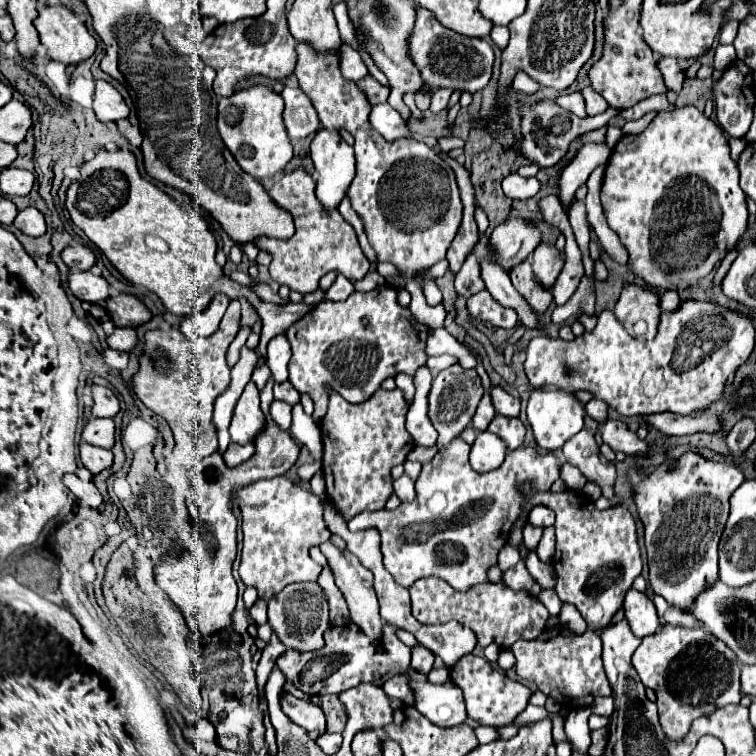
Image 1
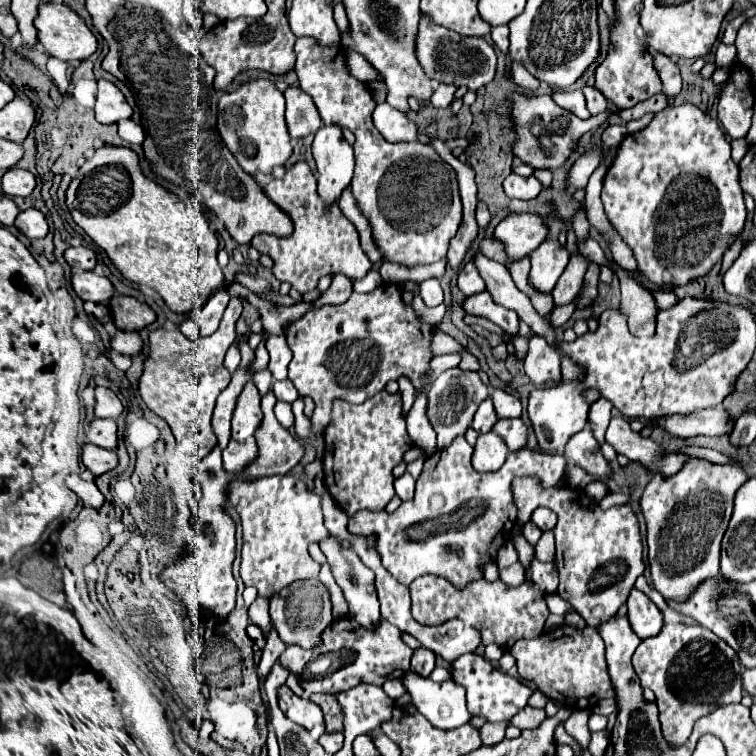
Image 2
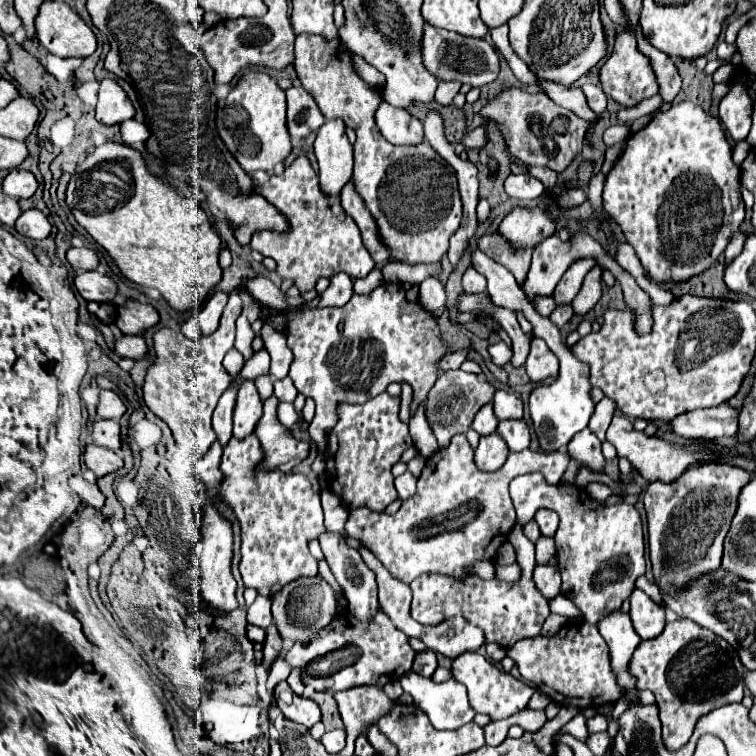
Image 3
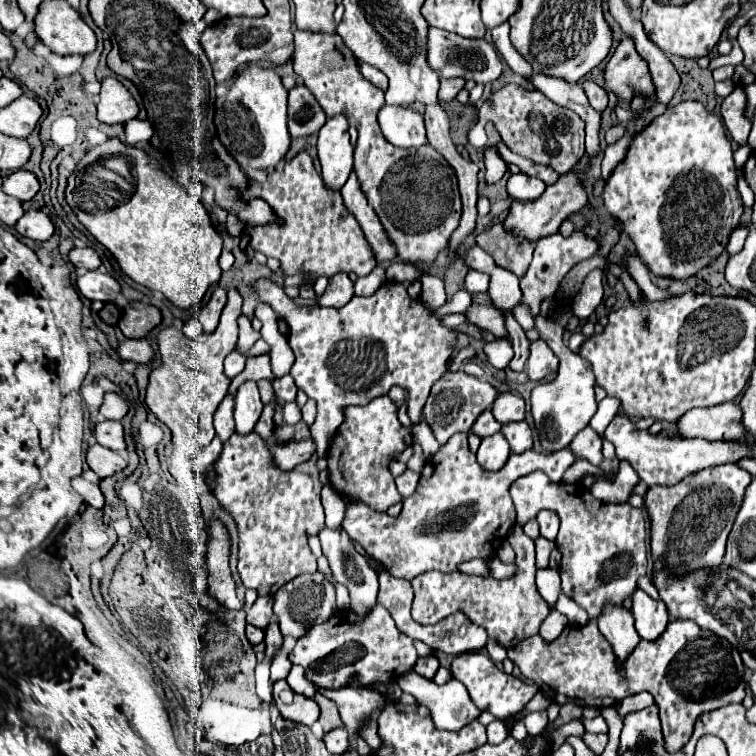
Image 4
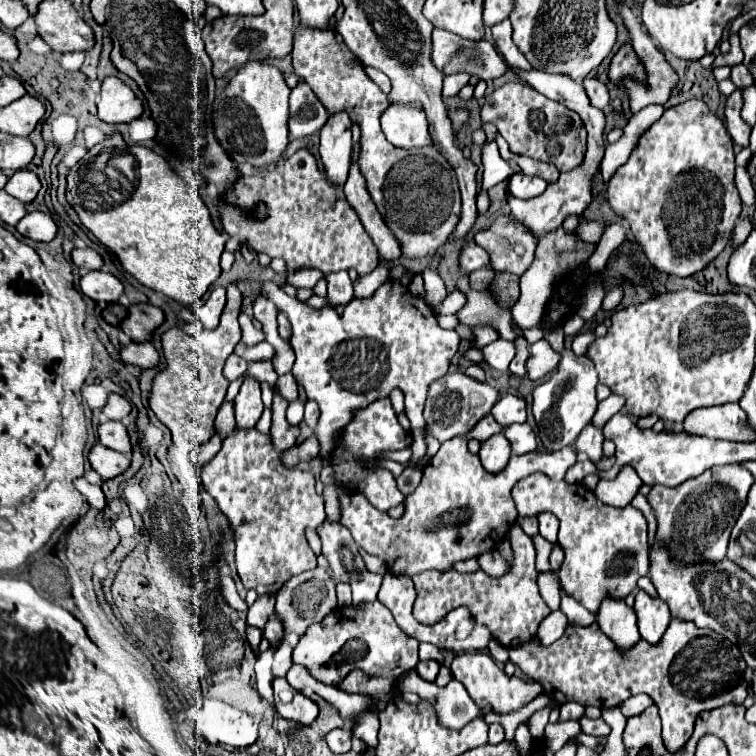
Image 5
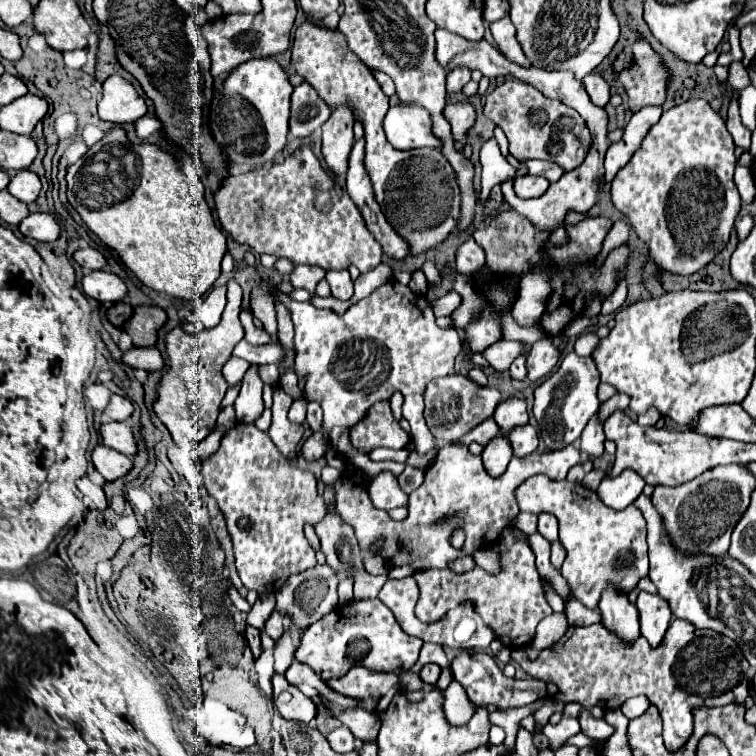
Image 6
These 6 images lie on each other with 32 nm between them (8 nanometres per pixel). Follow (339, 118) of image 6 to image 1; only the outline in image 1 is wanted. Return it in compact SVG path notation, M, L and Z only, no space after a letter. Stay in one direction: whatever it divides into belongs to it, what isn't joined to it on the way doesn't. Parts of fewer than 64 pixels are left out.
M318 130L312 144L310 144L310 158L316 170L316 196L326 210L336 210L346 196L348 186L356 176L356 160L354 148L348 146L336 130Z

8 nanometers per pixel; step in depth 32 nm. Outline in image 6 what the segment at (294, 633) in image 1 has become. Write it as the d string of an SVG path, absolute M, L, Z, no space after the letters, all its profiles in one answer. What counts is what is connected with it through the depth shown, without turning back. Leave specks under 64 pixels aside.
M316 564L310 570L304 570L296 576L290 576L290 580L276 594L276 608L292 622L294 628L304 632L304 628L308 628L312 622L320 620L322 616L326 616L328 612L332 612L338 606L336 586L338 586L338 578L332 572L332 568Z

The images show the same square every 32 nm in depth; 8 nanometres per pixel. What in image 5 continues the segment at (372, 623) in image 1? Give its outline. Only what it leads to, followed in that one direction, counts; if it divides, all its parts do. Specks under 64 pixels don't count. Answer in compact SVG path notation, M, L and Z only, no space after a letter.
M324 522L322 528L318 530L318 536L322 540L322 554L326 556L328 564L330 564L330 570L332 570L332 576L338 580L338 582L348 582L350 588L352 588L352 606L360 606L360 604L366 604L366 602L374 602L376 596L378 596L378 588L380 588L380 580L382 576L380 574L374 574L366 568L360 552L358 552L358 546L356 542L352 540L350 532L342 526L342 524L328 524Z

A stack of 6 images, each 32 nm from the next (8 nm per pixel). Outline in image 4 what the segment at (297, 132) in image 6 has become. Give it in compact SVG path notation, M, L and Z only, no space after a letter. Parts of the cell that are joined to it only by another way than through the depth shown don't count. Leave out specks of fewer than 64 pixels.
M302 84L288 90L288 130L292 138L302 138L318 132L326 122L326 116L316 104L316 98L302 88Z

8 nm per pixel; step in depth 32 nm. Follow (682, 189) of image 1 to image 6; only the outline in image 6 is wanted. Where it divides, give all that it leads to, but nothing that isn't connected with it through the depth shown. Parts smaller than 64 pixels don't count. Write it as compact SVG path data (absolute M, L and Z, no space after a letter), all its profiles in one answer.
M688 100L662 114L630 162L610 184L610 198L664 272L690 276L726 246L740 212L734 184L734 142L706 100Z

